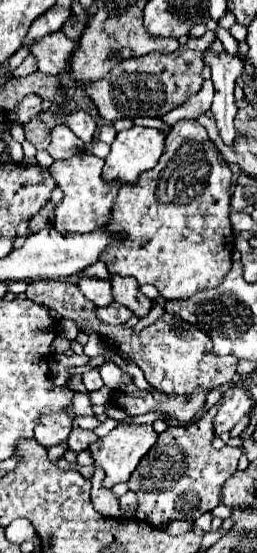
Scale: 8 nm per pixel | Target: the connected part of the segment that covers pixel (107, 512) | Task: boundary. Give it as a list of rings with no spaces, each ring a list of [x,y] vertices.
[[[94,467],[94,475],[92,475],[92,503],[94,509],[98,513],[102,513],[104,517],[118,517],[118,497],[110,491],[102,487],[104,481],[104,469],[102,467]]]

